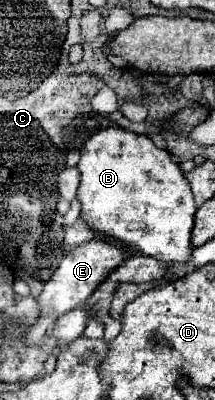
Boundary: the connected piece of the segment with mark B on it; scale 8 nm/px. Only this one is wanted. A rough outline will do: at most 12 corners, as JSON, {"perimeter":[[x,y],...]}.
{"perimeter":[[120,126],[80,152],[82,220],[188,264],[198,206],[180,164]]}

